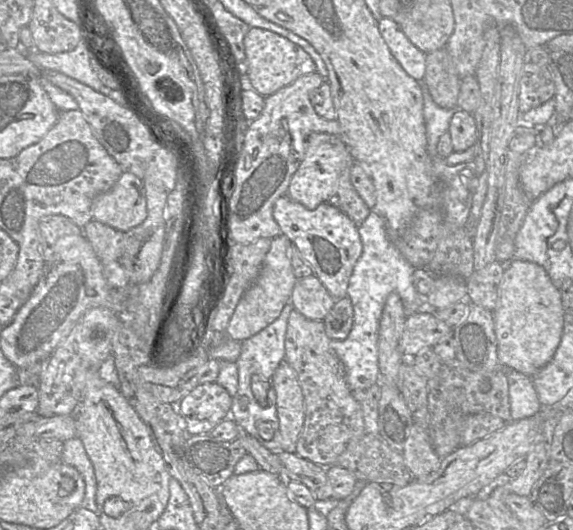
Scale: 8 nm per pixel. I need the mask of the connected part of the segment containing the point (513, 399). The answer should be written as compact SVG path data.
M507 369L511 420L535 415L542 405L534 388L532 378L513 369Z

